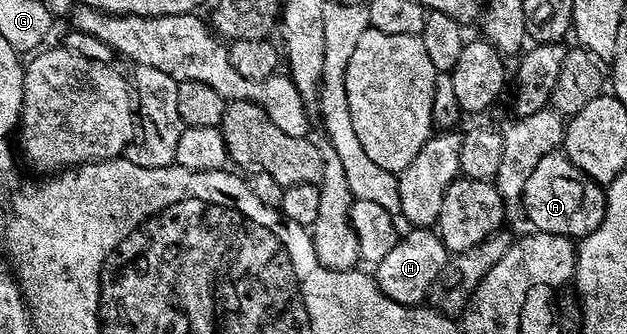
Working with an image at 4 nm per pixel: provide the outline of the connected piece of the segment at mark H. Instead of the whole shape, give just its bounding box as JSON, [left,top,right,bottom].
[372,228,448,306]

